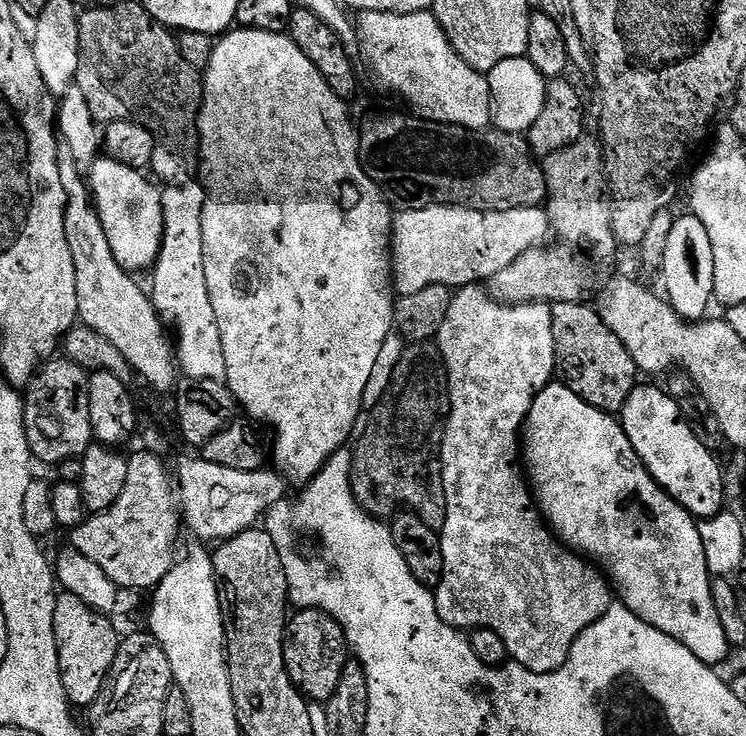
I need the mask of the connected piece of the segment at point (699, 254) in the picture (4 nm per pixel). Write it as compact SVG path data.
M685 214L681 220L673 219L662 275L668 291L666 299L682 319L695 322L709 315L708 303L711 305L714 300L714 250L710 246L710 234L706 234L706 226L697 216Z

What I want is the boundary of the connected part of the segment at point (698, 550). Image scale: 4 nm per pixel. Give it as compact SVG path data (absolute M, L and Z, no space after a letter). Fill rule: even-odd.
M553 382L547 388L543 388L534 398L532 409L522 429L522 456L526 461L526 476L534 493L536 506L540 509L553 533L569 548L579 550L585 557L595 561L606 573L619 603L625 604L631 612L638 614L638 618L642 618L642 622L662 630L662 634L670 634L670 638L682 642L682 646L686 646L686 650L690 650L690 654L694 654L694 658L698 658L704 664L720 666L720 663L728 656L730 645L726 638L726 630L722 630L722 622L718 618L718 610L714 610L714 598L712 597L713 577L708 571L706 550L702 546L702 534L700 533L697 517L691 516L678 501L673 500L660 487L659 482L648 473L648 467L638 458L630 438L626 438L624 426L619 419L615 415L603 412L587 404L581 396L574 394L574 390L570 390L567 384Z

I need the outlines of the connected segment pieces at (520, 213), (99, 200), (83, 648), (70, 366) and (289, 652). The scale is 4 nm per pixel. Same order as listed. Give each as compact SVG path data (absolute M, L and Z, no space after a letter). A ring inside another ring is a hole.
M438 203L428 208L406 208L397 211L392 222L392 282L400 296L418 294L418 290L426 290L426 286L435 284L445 284L447 288L459 290L477 282L487 282L494 274L506 270L514 258L526 254L528 248L537 242L547 241L547 236L550 236L548 213L540 206L497 212Z
M98 158L88 176L96 213L100 216L102 230L106 230L110 250L114 250L118 266L133 274L147 273L155 265L164 237L161 189L155 188L144 176L147 175L141 169L111 158Z
M61 591L57 595L54 606L54 638L58 646L58 666L68 703L77 709L79 709L78 707L87 709L96 701L98 694L102 694L104 683L108 681L108 675L112 672L114 658L120 649L122 636L121 633L116 633L115 626L108 620L111 619L105 613L86 606L86 602L82 602L82 598L78 598L70 592Z
M53 358L37 371L32 383L26 389L24 402L24 433L33 457L44 464L59 466L63 460L75 460L83 457L86 449L94 443L92 419L90 418L89 373L82 366L67 358Z
M301 608L291 613L284 631L286 670L301 694L312 702L327 702L338 690L345 666L350 663L348 639L342 626L320 608Z

